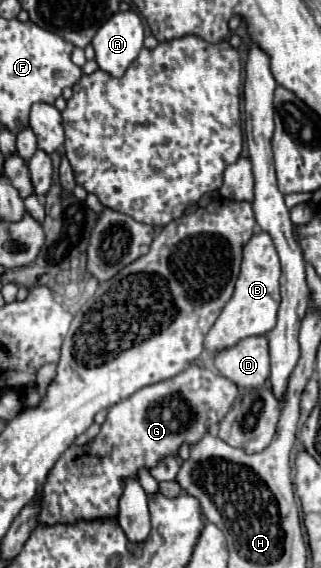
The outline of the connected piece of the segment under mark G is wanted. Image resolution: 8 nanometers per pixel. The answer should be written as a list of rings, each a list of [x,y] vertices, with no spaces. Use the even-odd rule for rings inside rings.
[[[191,365],[173,379],[141,387],[129,399],[109,409],[101,433],[87,447],[69,447],[51,469],[41,491],[41,523],[73,523],[77,519],[115,517],[121,479],[137,477],[141,467],[155,467],[165,455],[177,455],[181,443],[197,443],[211,425],[219,423],[239,397],[229,379]]]

